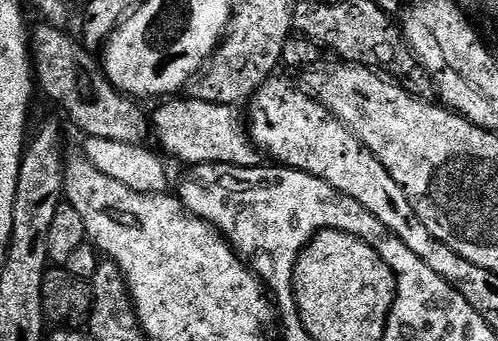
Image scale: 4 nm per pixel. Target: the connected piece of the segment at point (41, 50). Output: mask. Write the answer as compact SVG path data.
M47 22L35 25L30 36L30 51L34 57L34 76L38 88L68 111L68 116L85 132L85 137L112 139L114 142L143 145L150 130L150 120L144 117L137 101L125 96L104 75L95 55L89 54L83 43L71 40L59 27Z

